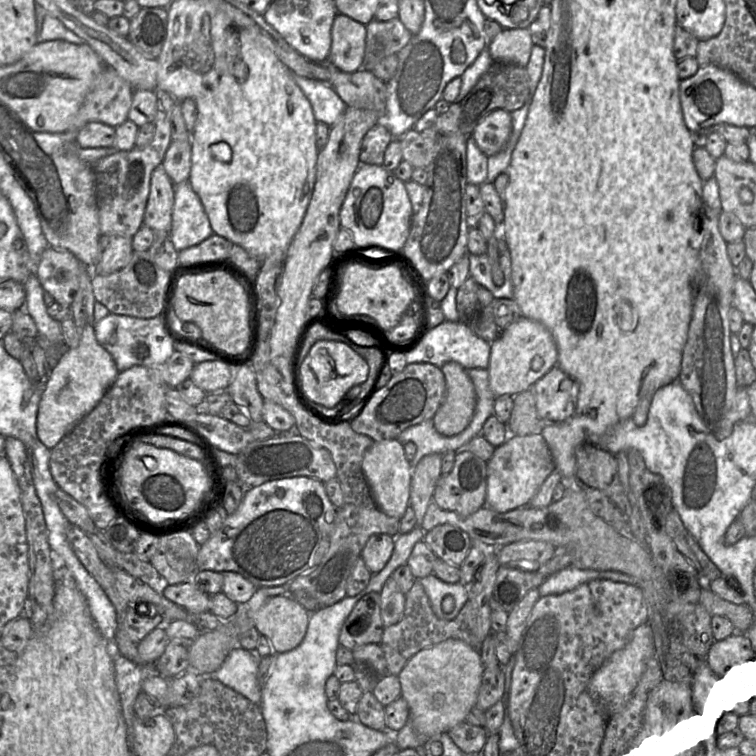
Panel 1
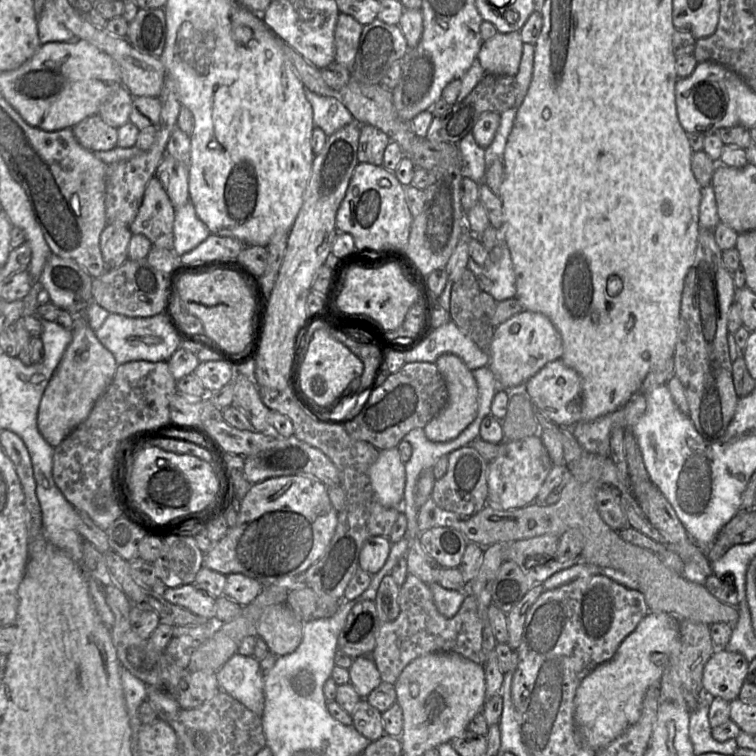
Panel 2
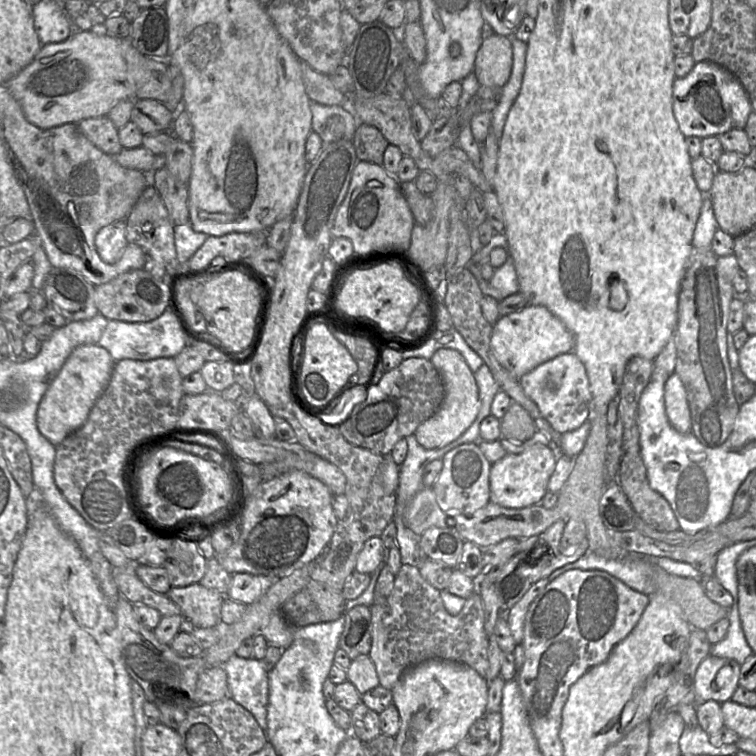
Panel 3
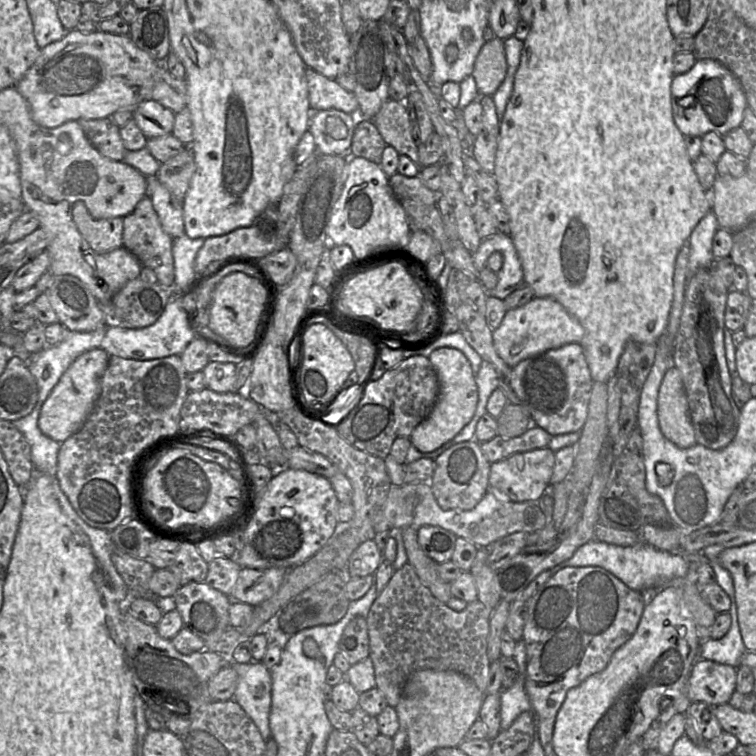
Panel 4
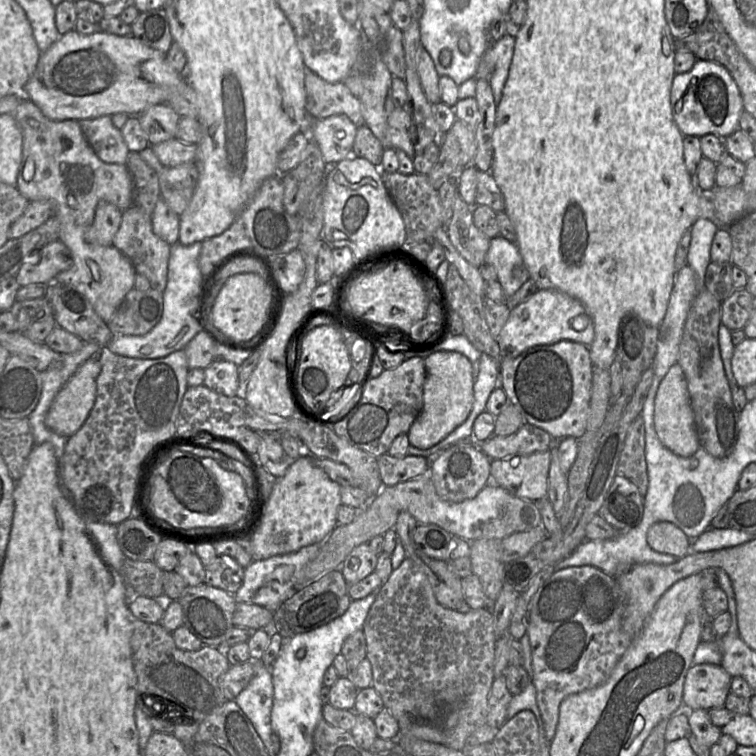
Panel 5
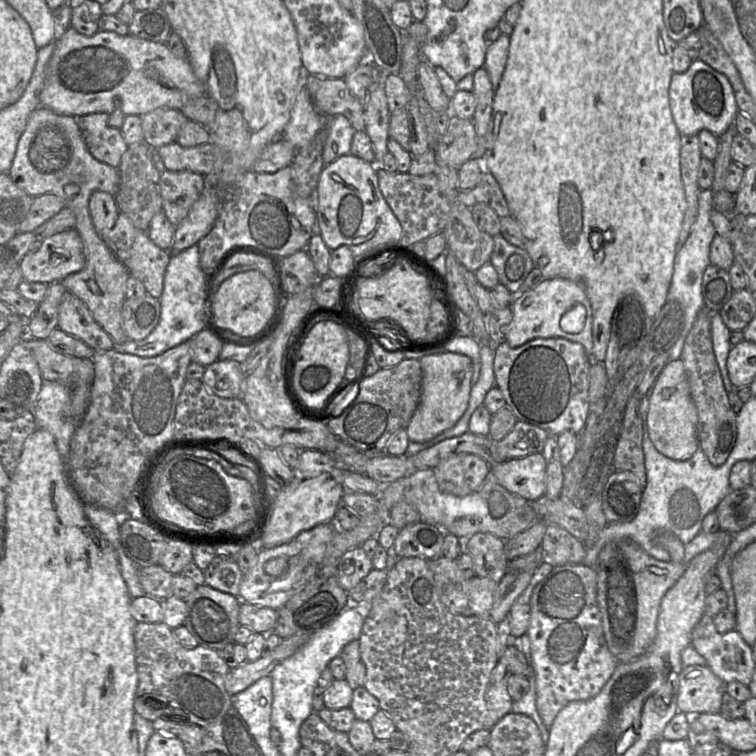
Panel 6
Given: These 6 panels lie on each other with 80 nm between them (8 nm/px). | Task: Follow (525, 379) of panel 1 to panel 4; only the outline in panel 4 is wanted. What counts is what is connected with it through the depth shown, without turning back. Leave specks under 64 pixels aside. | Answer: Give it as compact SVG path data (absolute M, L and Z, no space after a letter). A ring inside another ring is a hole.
M534 297L523 306L507 310L501 324L493 331L494 347L511 368L520 361L570 343L580 343L584 329L576 318L550 297Z

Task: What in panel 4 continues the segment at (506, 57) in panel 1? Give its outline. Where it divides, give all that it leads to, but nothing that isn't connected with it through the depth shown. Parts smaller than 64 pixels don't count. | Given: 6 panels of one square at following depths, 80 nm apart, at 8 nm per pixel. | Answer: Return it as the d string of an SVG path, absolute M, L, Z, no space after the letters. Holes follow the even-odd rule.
M495 37L486 41L474 63L472 75L480 96L493 96L507 74L504 40Z

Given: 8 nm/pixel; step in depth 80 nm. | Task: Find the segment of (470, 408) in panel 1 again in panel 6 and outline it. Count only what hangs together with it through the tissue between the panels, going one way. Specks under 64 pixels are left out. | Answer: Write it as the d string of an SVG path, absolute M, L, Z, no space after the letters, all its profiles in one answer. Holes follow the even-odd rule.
M446 352L420 359L422 392L420 403L406 430L410 441L427 442L453 427L467 410L472 388L473 364L469 357Z

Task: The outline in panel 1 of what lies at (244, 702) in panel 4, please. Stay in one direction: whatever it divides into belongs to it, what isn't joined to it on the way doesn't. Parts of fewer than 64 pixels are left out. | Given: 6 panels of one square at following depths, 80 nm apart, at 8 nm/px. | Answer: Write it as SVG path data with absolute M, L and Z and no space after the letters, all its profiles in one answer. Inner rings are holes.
M241 647L233 649L212 677L260 705L262 687L258 681L259 658Z

